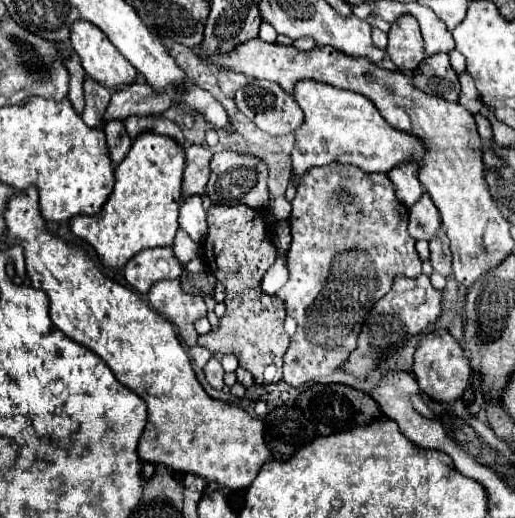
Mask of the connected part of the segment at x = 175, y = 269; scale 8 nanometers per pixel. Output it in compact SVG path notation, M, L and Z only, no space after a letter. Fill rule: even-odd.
M171 246L141 250L125 264L125 278L133 290L145 294L155 282L179 278L183 264L175 258Z

